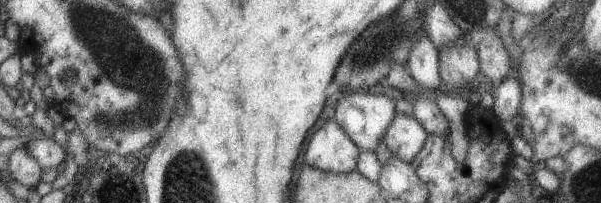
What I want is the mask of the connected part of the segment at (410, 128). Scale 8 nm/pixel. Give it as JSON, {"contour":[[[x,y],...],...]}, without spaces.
{"contour":[[[395,112],[392,123],[384,131],[382,142],[385,143],[391,155],[396,155],[398,159],[410,163],[414,155],[422,149],[426,137],[426,131],[413,116]]]}

